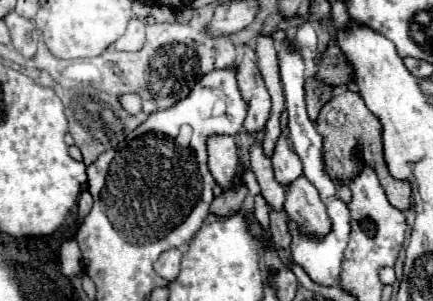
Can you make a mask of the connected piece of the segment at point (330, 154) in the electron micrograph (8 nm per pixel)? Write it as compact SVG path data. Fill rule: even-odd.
M345 90L337 96L333 96L319 112L317 120L315 120L317 132L323 136L323 152L325 152L325 168L331 174L331 178L335 180L351 180L355 174L359 174L359 170L363 168L363 164L369 164L371 168L375 168L381 186L387 192L389 202L399 208L399 210L407 210L409 208L409 198L411 198L411 186L409 182L401 182L397 178L393 178L385 166L385 158L383 158L383 144L381 144L381 122L377 122L377 116L369 112L369 108L365 106L363 98L357 92Z

